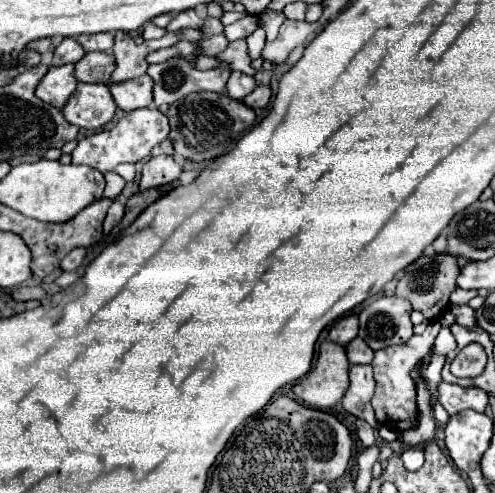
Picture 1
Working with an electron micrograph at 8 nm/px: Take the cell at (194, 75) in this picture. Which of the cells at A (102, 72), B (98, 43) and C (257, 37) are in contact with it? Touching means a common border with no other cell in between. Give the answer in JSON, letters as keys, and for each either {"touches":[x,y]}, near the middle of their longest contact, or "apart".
{"A":"apart","B":"apart","C":"apart"}

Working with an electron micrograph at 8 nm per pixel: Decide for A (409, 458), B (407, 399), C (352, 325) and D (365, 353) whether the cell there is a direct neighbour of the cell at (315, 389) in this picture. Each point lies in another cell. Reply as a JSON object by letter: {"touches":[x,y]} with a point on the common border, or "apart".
{"A":"apart","B":"apart","C":{"touches":[336,342]},"D":{"touches":[346,355]}}

